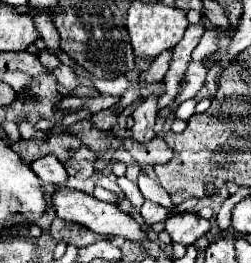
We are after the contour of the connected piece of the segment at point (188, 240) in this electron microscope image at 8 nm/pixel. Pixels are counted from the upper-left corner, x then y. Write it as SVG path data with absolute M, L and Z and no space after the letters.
M176 213L166 219L166 231L170 233L172 241L188 247L198 237L206 235L210 229L210 221L196 215L196 213Z

